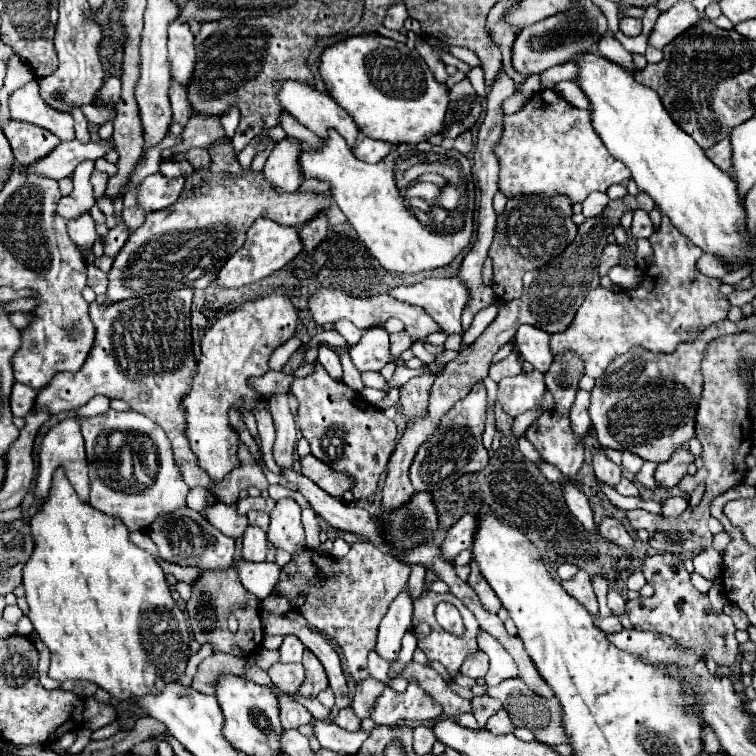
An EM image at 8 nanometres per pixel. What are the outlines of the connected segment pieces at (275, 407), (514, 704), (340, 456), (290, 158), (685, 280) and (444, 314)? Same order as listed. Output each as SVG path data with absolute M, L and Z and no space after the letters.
M287 394L271 396L269 406L271 406L275 430L277 430L273 456L275 456L275 462L279 464L279 468L287 468L287 466L293 464L293 450L295 450L295 442L297 442L295 418L291 414Z
M513 678L513 680L503 680L497 686L487 686L485 684L485 692L491 698L497 698L503 702L503 708L507 710L507 714L511 716L515 726L521 728L529 728L535 734L537 742L545 742L549 746L557 746L557 744L567 744L567 732L563 728L563 708L559 704L557 698L553 700L543 700L541 696L537 696L535 692L531 692L527 688L527 684L523 684L523 680Z
M313 362L313 374L297 378L291 386L299 408L301 434L311 444L311 454L337 472L353 478L353 496L357 500L369 498L377 492L379 476L383 474L389 454L395 448L397 428L377 406L369 404L359 392L351 390L339 380L333 380L319 362Z
M291 138L283 140L265 162L263 176L275 192L295 192L303 182L303 176L299 176L299 164L295 164L295 142L297 140Z
M669 218L661 220L661 228L653 236L649 236L649 242L653 248L653 264L647 268L649 274L645 274L643 284L639 284L637 288L623 290L623 292L613 292L600 285L593 288L587 294L585 304L579 306L569 328L563 332L551 334L549 348L553 356L565 356L567 352L577 354L585 366L585 374L589 374L591 366L609 366L617 356L637 346L651 350L653 354L673 354L681 342L693 342L697 334L701 334L707 326L711 326L717 320L727 318L731 304L727 296L723 296L719 290L721 280L707 278L697 268L697 260L703 256L703 250L699 250L687 236L683 236L671 224Z
M425 278L423 282L389 288L391 298L421 306L445 332L461 330L461 310L465 308L469 296L465 284L457 278Z

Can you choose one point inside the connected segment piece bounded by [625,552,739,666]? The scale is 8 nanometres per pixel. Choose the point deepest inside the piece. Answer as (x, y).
(677, 609)

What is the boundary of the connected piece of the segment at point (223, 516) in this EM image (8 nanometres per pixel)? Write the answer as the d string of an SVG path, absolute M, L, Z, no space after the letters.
M215 502L213 506L205 508L201 512L201 516L211 524L215 526L217 530L221 530L225 536L229 538L237 538L245 532L247 528L247 518L245 516L239 516L235 512L235 506L225 506L221 502Z

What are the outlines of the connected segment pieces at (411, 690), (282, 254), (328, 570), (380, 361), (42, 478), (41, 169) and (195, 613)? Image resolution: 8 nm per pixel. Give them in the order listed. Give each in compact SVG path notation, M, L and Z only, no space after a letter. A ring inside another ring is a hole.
M415 682L405 692L385 688L371 708L371 720L375 724L395 724L399 720L417 722L439 718L441 706L437 706Z
M259 218L255 220L255 224L249 228L247 232L247 240L245 244L225 262L225 266L221 268L217 282L225 288L239 288L239 286L247 286L251 282L257 282L269 274L273 274L275 270L283 268L287 262L291 262L299 252L303 250L303 242L301 236L297 232L297 228L291 226L281 226L269 218Z
M357 540L343 558L333 558L321 550L299 548L291 562L281 568L281 578L273 590L305 616L307 624L323 636L335 640L345 654L345 664L355 684L369 678L367 656L375 650L377 628L387 614L391 600L403 590L409 580L409 566L381 552L369 540Z
M369 328L363 338L349 348L353 364L359 372L375 370L379 372L389 358L389 334L383 328Z
M65 418L59 424L55 424L43 438L41 444L41 452L39 452L39 476L37 476L37 488L35 488L35 496L41 502L51 486L51 478L53 472L63 466L67 472L67 478L71 480L73 488L77 490L77 494L81 496L81 500L89 500L89 478L87 478L87 458L85 458L85 440L81 434L81 426L77 418Z
M79 140L61 142L47 156L35 160L33 164L17 164L11 168L11 172L15 172L19 168L25 176L35 174L41 178L61 180L61 178L67 178L79 162L97 160L97 158L105 156L105 152L109 152L111 144L113 142L89 142L89 144L81 144Z
M219 568L219 570L203 570L201 576L191 584L191 598L187 602L187 616L193 630L193 636L199 644L213 644L215 652L227 652L233 656L253 654L261 648L263 642L263 624L259 618L259 600L251 596L239 582L237 568ZM235 614L239 622L239 630L231 632L227 628L227 618Z

